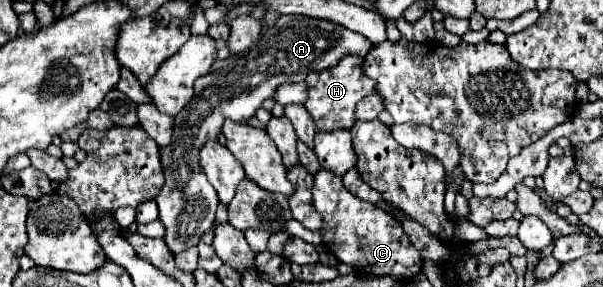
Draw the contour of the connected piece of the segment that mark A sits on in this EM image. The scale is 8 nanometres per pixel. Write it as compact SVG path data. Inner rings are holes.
M281 16L273 26L267 26L253 48L245 54L233 56L229 70L205 74L195 80L195 94L191 102L175 116L175 132L169 146L161 148L161 164L165 172L165 186L157 194L159 220L165 224L165 242L173 254L183 252L199 244L199 238L215 222L215 210L219 198L215 188L207 182L203 168L199 166L199 148L207 140L217 140L223 120L229 116L233 122L247 122L255 116L257 108L267 98L275 96L275 90L287 82L305 82L309 72L327 70L341 62L347 54L359 58L367 56L371 42L363 34L355 34L335 22L303 16Z

